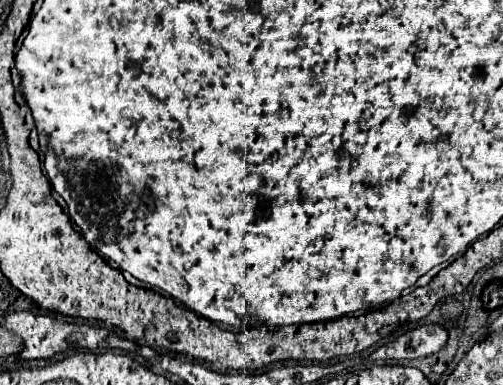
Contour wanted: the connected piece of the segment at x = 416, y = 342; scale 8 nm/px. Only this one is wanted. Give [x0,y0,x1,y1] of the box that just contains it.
[391,325,447,359]

